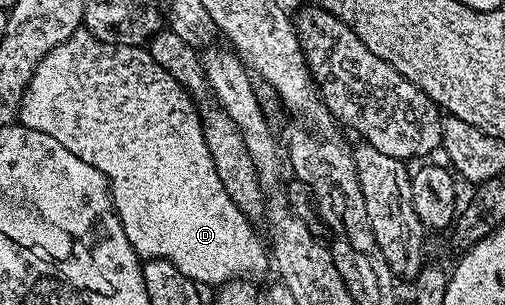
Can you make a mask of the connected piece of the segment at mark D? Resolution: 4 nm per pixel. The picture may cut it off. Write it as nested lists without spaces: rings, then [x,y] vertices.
[[[86,28],[77,29],[74,35],[70,35],[70,39],[66,39],[66,43],[54,47],[54,51],[50,51],[44,56],[42,63],[38,63],[28,84],[28,90],[24,92],[18,121],[27,129],[50,135],[50,139],[58,139],[58,143],[62,143],[62,147],[66,147],[66,151],[74,151],[74,155],[78,155],[78,159],[82,159],[82,163],[90,163],[90,167],[94,167],[108,178],[112,205],[116,209],[116,214],[120,216],[120,222],[126,231],[126,239],[130,239],[134,251],[140,258],[174,263],[174,267],[178,267],[178,271],[182,271],[182,275],[186,275],[191,281],[195,281],[201,286],[212,285],[211,287],[219,287],[226,281],[252,279],[255,278],[255,273],[269,268],[270,257],[266,252],[265,242],[262,237],[262,242],[260,242],[259,235],[252,230],[253,222],[242,211],[238,211],[238,207],[232,202],[230,195],[226,195],[226,187],[222,187],[222,179],[218,179],[214,159],[210,159],[210,147],[206,147],[204,124],[200,121],[200,109],[193,101],[191,93],[187,93],[180,86],[178,79],[174,79],[174,75],[170,75],[170,71],[162,71],[162,67],[158,67],[158,63],[154,63],[147,48],[140,45],[111,45],[90,35],[90,31]]]

